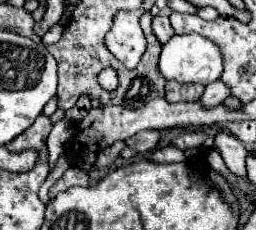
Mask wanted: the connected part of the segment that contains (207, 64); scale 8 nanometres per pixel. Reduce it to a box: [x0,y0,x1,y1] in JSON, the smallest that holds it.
[159,33,223,85]

